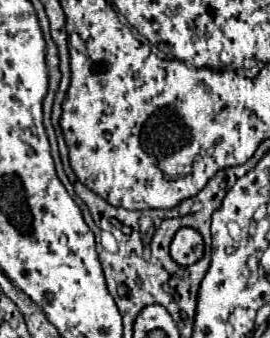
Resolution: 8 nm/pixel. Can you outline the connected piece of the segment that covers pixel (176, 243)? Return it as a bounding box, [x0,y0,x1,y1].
[170,228,204,266]

